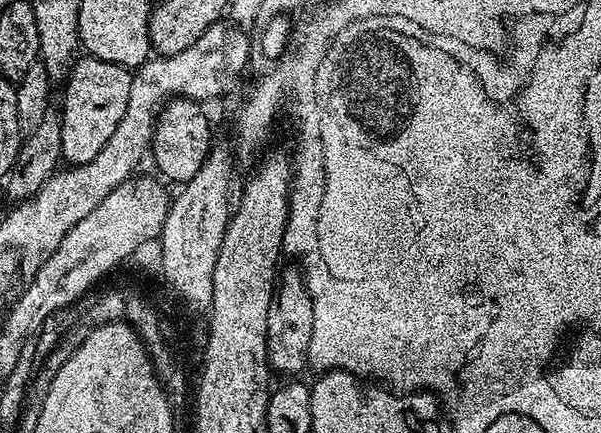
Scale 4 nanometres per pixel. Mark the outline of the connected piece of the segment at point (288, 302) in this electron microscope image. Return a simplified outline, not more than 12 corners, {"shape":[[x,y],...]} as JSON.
{"shape":[[280,272],[267,309],[269,366],[306,370],[315,325],[305,276]]}

